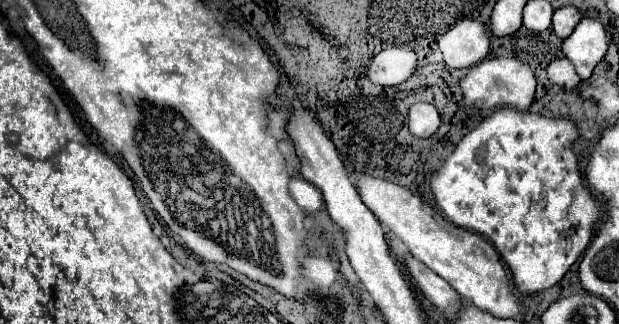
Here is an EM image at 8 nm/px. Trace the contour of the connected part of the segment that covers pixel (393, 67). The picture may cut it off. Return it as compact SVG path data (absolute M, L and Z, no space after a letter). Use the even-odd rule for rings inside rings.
M407 48L381 50L365 68L365 74L373 84L397 86L407 80L417 68L417 54Z

